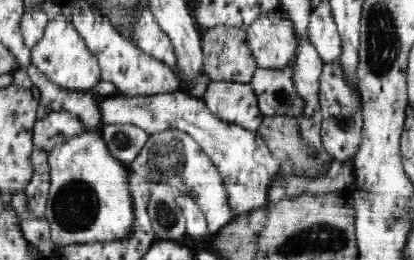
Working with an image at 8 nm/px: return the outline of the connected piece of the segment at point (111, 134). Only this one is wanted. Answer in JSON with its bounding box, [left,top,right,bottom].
[99,124,150,166]

